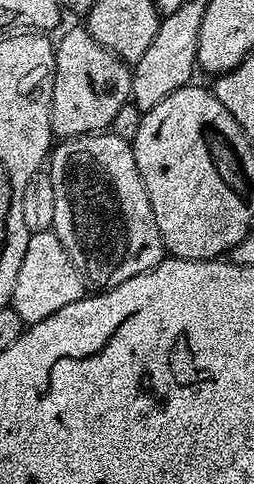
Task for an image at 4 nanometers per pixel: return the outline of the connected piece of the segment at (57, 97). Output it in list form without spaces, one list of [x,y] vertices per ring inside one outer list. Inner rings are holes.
[[[84,27],[70,29],[62,38],[57,38],[54,51],[54,90],[52,91],[52,115],[50,132],[55,138],[85,137],[88,133],[111,128],[117,111],[130,101],[130,75],[132,69],[112,51],[100,47],[96,39]]]

